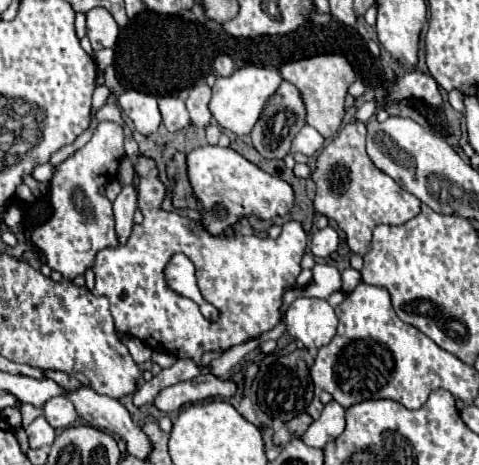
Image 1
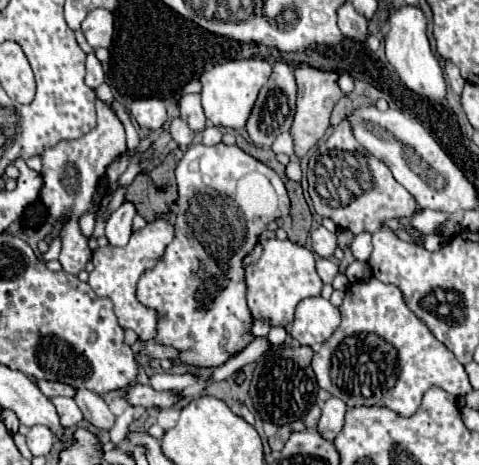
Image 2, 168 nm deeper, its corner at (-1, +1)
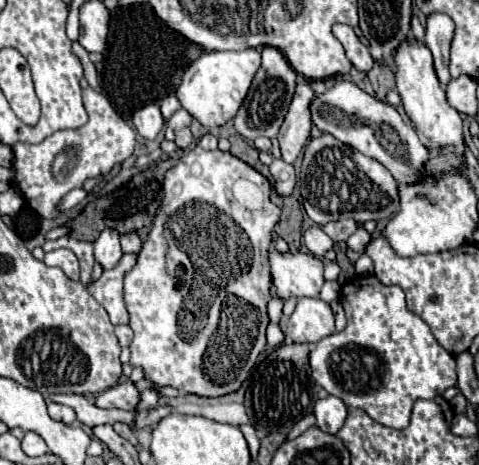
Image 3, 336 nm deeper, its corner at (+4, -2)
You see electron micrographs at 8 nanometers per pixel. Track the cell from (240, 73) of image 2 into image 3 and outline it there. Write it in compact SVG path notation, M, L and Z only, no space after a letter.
M245 49L245 51L205 51L199 59L191 61L183 73L181 85L177 87L175 95L181 101L183 109L191 113L203 127L215 129L237 113L241 107L253 75L261 65L261 53L258 49Z

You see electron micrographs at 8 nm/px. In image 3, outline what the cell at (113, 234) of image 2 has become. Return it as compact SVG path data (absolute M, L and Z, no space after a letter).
M103 231L97 237L97 241L93 243L93 247L95 247L95 261L103 269L113 269L119 263L119 259L123 257L117 231Z

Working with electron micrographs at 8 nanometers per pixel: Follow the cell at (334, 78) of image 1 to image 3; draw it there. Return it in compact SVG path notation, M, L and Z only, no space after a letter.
M299 83L295 97L289 105L287 117L279 129L279 147L281 147L281 159L285 163L295 163L297 155L303 151L305 143L309 141L311 131L311 119L309 119L309 99L313 99L313 89L307 83Z

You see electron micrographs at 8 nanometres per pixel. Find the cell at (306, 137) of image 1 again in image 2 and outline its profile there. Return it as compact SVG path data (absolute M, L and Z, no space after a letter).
M284 132L282 136L278 136L278 140L274 142L272 150L274 150L276 154L284 152L284 154L292 156L292 154L294 154L294 140L292 140L292 134L290 134L290 132Z

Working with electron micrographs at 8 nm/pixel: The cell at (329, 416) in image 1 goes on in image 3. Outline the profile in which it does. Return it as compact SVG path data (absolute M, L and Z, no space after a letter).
M329 395L315 403L315 417L317 417L317 427L329 433L337 433L345 423L347 407L339 397Z

